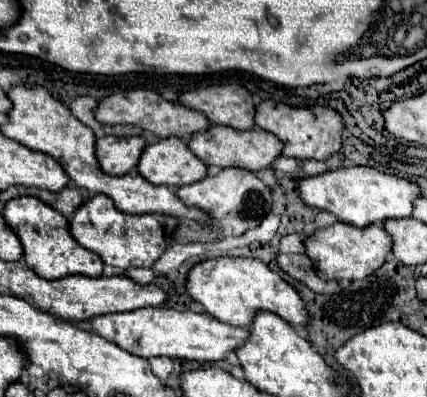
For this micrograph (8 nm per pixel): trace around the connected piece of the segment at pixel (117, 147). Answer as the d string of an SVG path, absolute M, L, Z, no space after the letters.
M105 135L95 141L95 155L105 173L127 175L135 171L143 147L145 147L143 137Z

